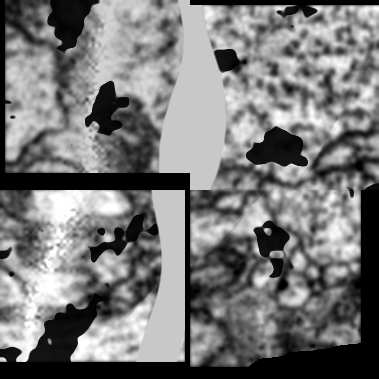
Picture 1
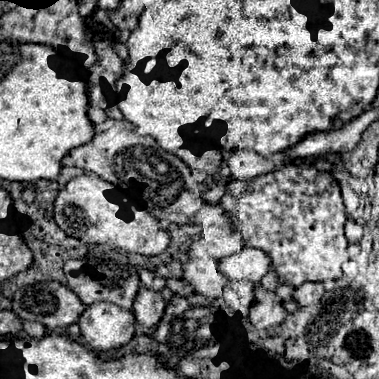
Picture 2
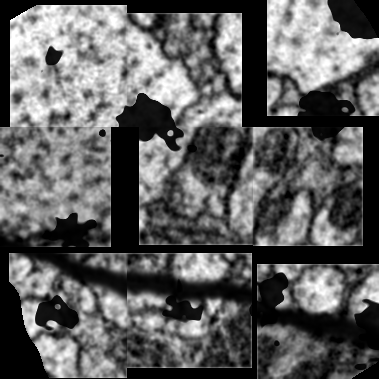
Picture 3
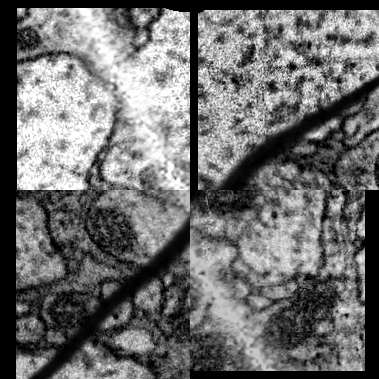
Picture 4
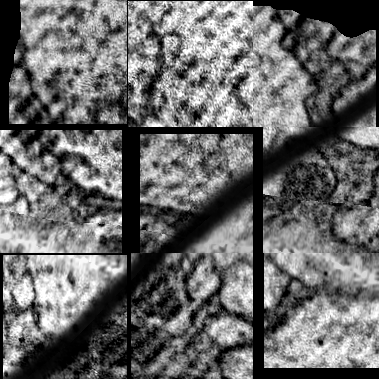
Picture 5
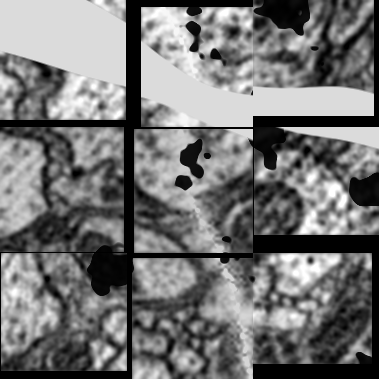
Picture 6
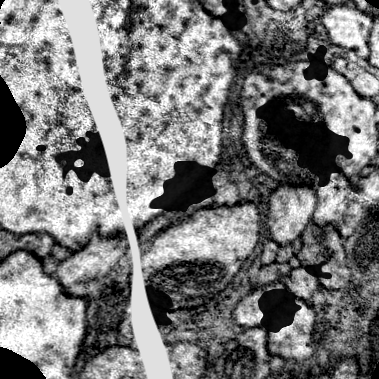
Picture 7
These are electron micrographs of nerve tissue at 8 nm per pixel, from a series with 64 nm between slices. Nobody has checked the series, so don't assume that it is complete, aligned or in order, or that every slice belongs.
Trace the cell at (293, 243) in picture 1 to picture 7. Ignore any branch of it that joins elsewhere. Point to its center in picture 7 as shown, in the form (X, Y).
(333, 191)

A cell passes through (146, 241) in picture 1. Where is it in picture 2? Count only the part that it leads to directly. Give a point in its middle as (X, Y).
(177, 286)

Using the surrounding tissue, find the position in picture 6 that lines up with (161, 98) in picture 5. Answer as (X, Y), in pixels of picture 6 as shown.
(227, 50)

